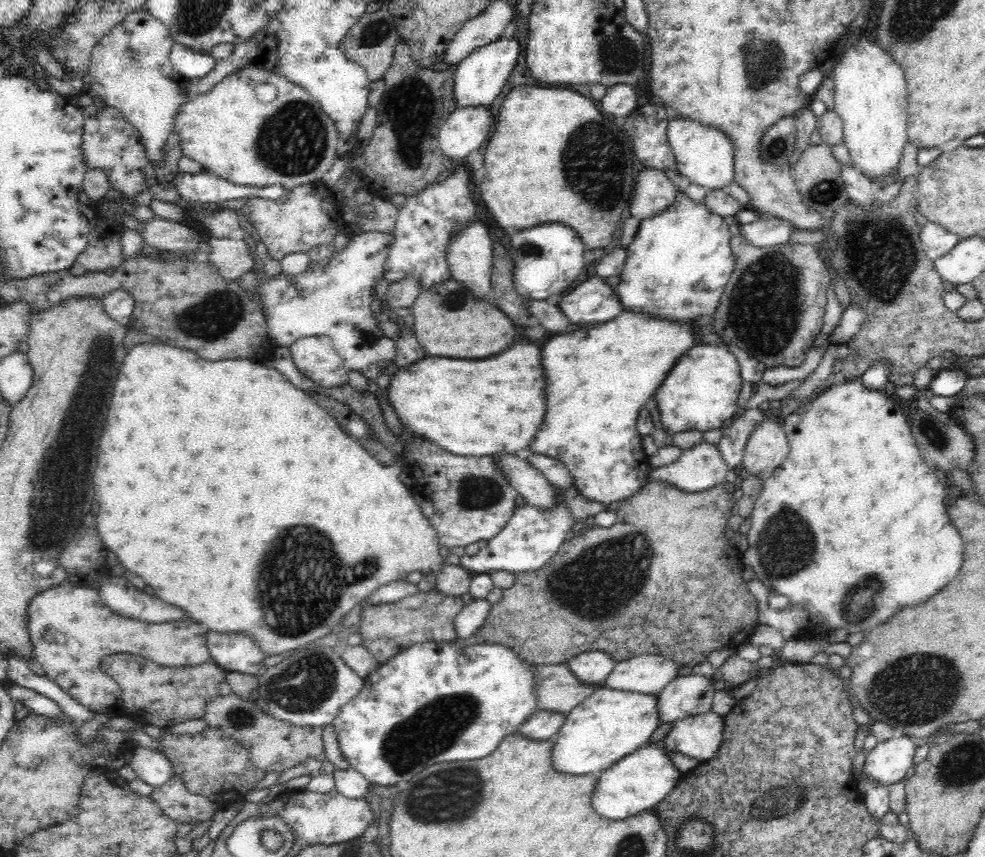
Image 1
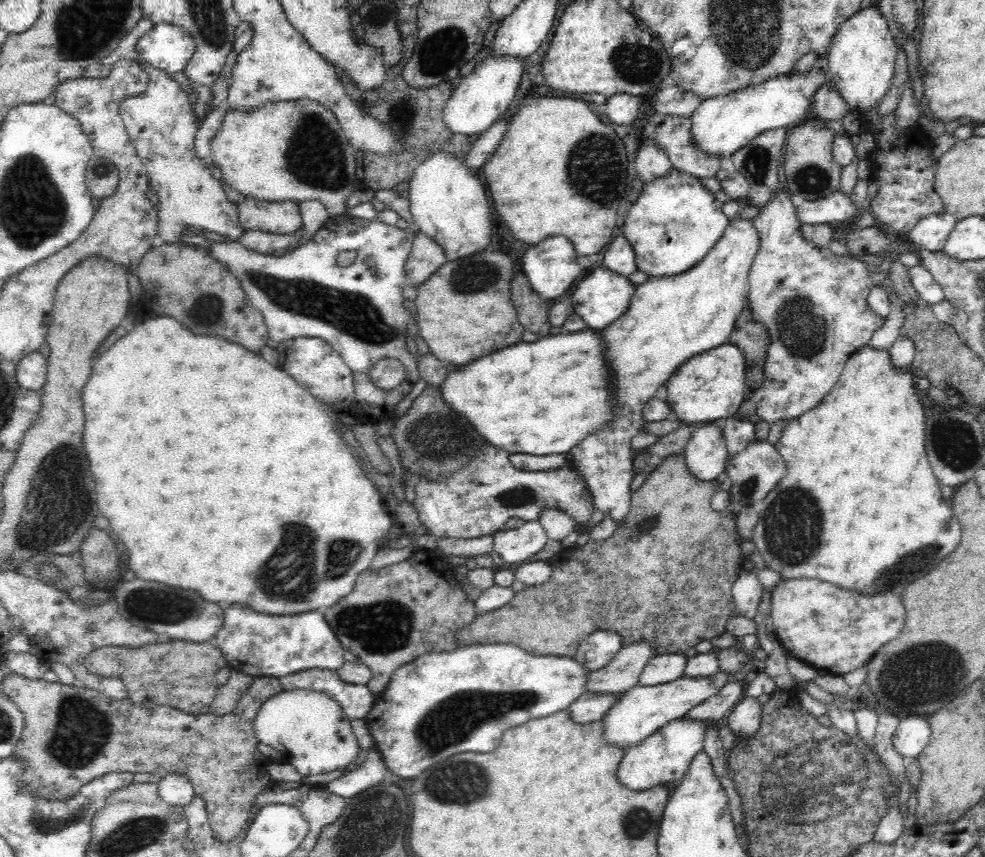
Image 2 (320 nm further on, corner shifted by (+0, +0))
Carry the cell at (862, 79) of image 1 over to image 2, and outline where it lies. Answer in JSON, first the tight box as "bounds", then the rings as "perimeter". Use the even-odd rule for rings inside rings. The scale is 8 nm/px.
{"bounds":[825,6,897,113],"perimeter":[[[870,6],[861,8],[840,24],[833,34],[829,50],[825,53],[828,63],[827,78],[834,80],[838,95],[847,100],[853,113],[872,110],[889,90],[890,78],[894,72],[897,55],[894,36],[888,29],[888,21],[883,17],[880,8]]]}

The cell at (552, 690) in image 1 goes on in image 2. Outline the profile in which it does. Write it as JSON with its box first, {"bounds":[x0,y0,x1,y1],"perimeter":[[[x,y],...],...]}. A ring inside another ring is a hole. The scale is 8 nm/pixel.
{"bounds":[587,640,656,694],"perimeter":[[[646,640],[622,646],[604,668],[590,672],[587,676],[587,691],[595,694],[619,694],[634,688],[639,684],[644,667],[654,656],[656,654],[651,643]]]}

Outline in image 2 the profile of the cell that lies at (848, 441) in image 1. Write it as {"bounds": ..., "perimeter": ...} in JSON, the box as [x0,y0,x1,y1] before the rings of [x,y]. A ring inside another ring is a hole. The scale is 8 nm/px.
{"bounds":[752,346,962,596],"perimeter":[[[866,346],[847,360],[838,382],[816,408],[810,409],[795,419],[790,419],[788,424],[784,425],[781,437],[775,447],[785,460],[787,473],[763,500],[752,540],[756,552],[760,552],[763,556],[765,566],[776,570],[782,579],[818,579],[833,584],[835,587],[849,588],[851,591],[874,596],[876,592],[884,592],[888,588],[896,587],[896,582],[902,578],[908,578],[908,582],[922,578],[932,568],[936,568],[938,562],[942,562],[958,546],[962,530],[960,530],[958,519],[954,517],[949,501],[942,497],[942,488],[930,468],[928,458],[926,458],[924,407],[920,397],[916,394],[916,380],[912,379],[912,376],[908,367],[893,368],[891,366],[889,348],[874,349]]]}

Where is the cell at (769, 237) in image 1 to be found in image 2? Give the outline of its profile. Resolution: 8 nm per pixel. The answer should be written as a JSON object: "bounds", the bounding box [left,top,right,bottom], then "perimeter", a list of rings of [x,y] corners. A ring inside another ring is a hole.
{"bounds":[796,188,861,224],"perimeter":[[[839,188],[830,196],[816,201],[799,201],[796,214],[804,224],[835,224],[851,222],[861,214],[861,206],[852,200],[851,193]]]}

